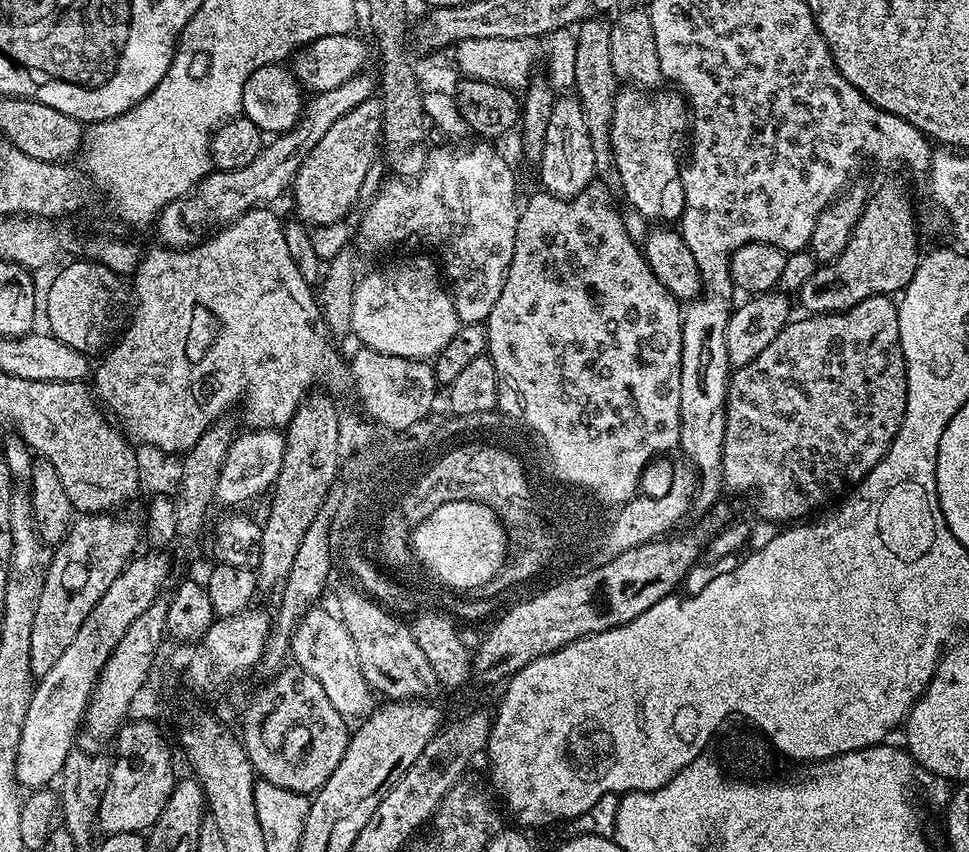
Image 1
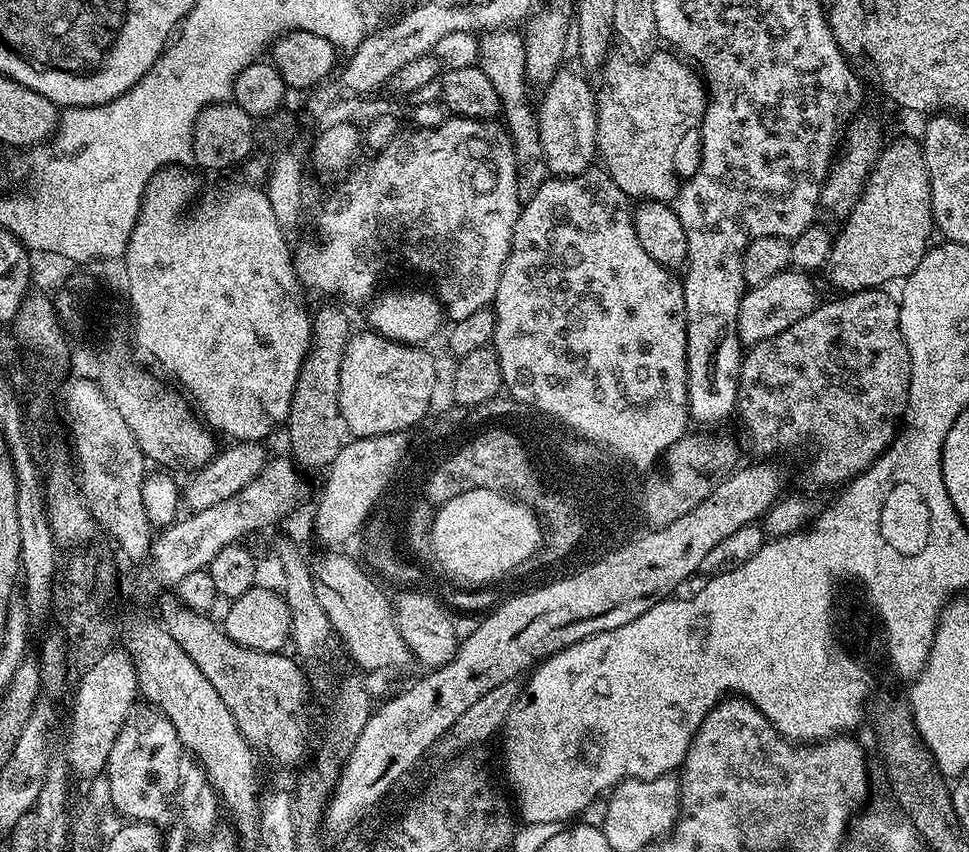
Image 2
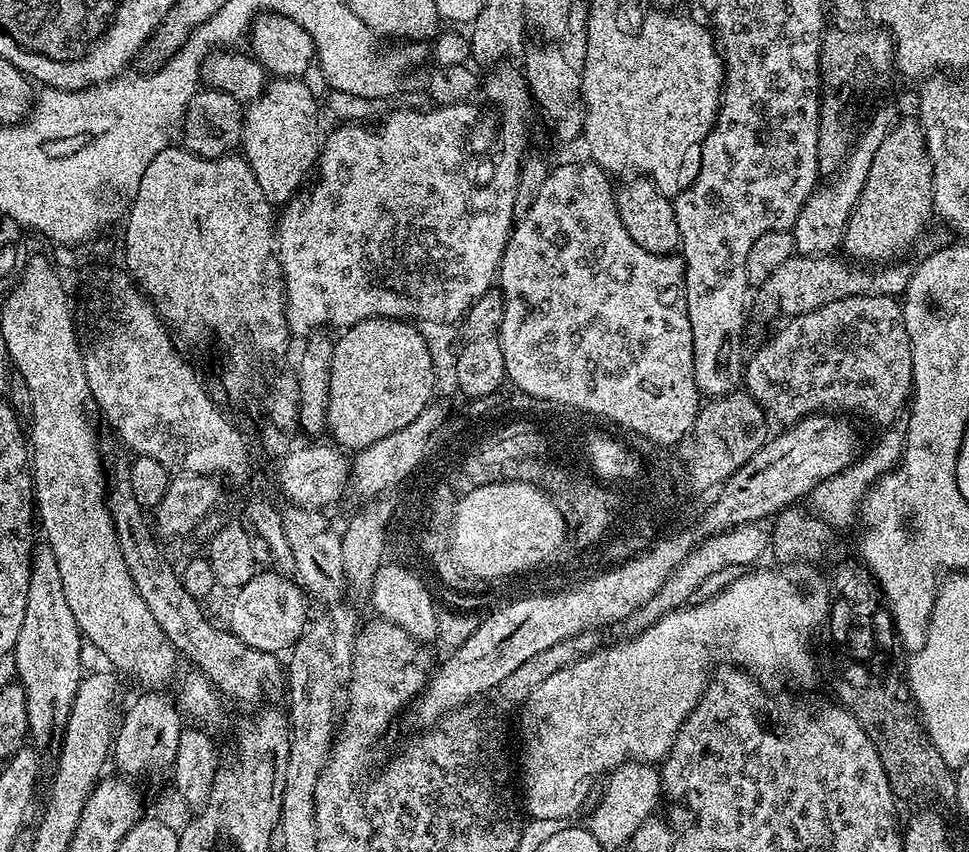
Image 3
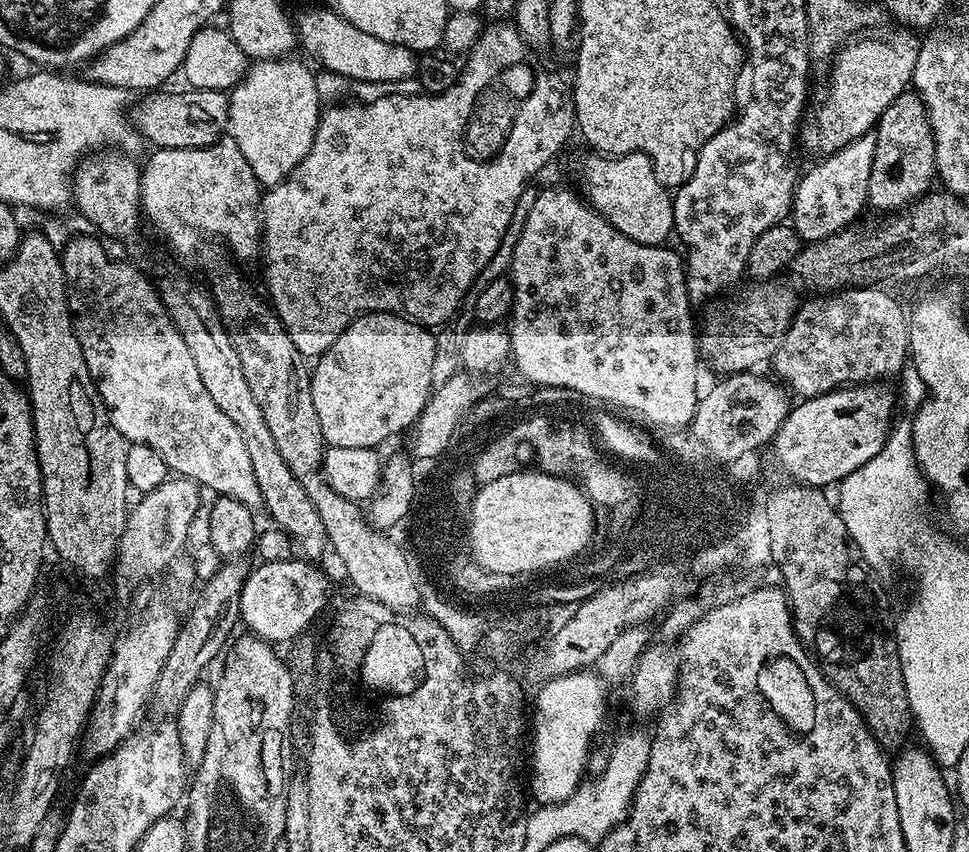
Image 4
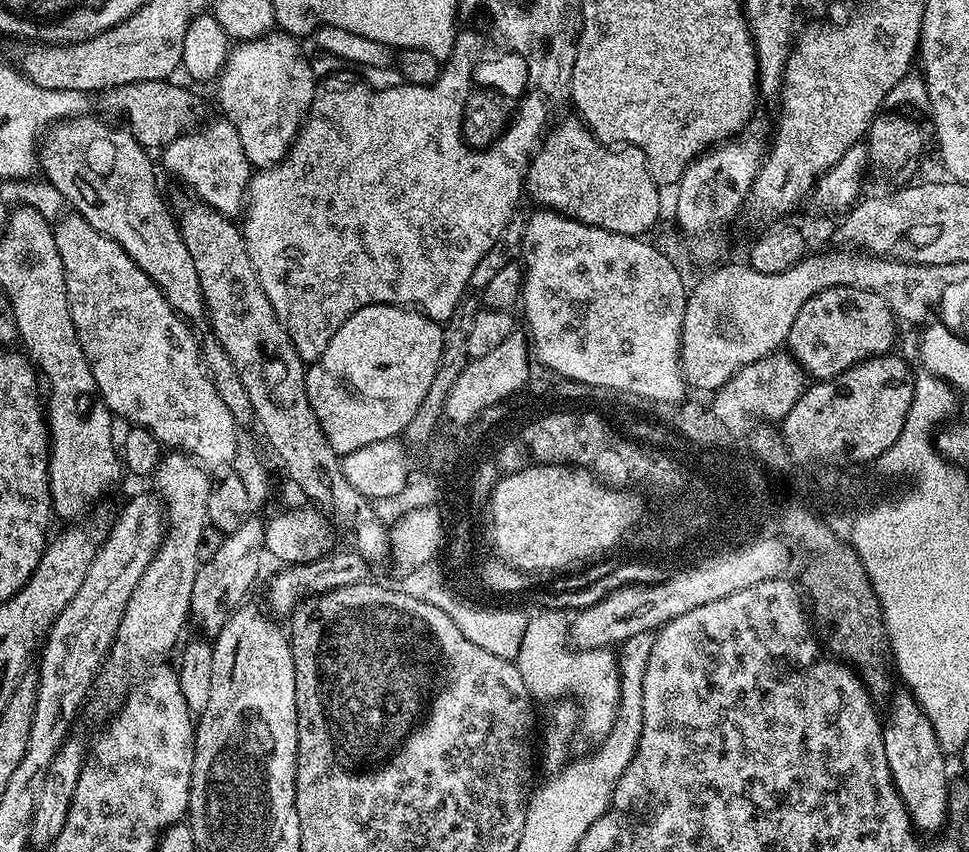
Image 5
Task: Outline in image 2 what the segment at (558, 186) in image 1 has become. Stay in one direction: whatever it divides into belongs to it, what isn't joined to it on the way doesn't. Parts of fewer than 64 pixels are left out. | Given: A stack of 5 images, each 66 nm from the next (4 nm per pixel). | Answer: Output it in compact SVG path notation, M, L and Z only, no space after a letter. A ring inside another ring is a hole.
M557 71L556 77L543 89L544 97L538 100L538 115L541 132L542 153L545 155L546 166L553 177L577 176L586 169L593 167L597 159L596 150L596 96L594 90L579 76L581 73Z

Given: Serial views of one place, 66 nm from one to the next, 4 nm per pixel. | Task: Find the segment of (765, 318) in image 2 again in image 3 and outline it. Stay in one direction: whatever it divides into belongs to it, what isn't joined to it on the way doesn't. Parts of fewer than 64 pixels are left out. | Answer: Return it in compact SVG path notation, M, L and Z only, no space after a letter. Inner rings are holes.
M840 254L820 256L791 256L764 284L754 292L754 308L764 316L781 312L784 318L810 314L826 302L834 302L851 296L890 296L899 297L908 288L908 279L912 277L913 265L905 262L892 262L887 266L861 266Z

